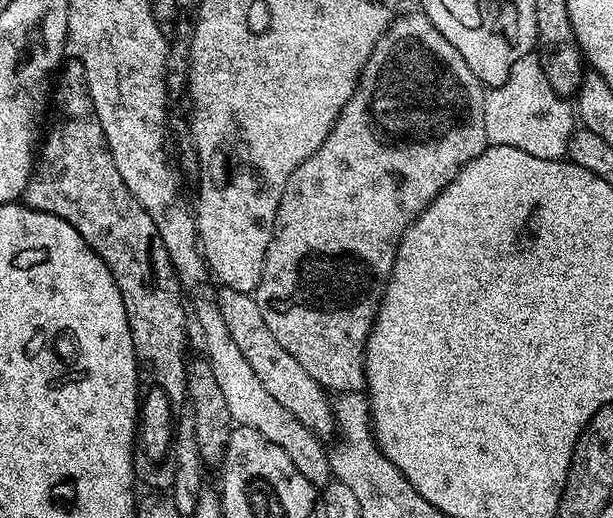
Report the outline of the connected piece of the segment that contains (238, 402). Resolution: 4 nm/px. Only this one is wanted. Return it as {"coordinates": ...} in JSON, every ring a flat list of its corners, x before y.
{"coordinates":[[215,297,198,299,194,318,195,321,196,318,200,321,200,326,204,329,203,357,214,372,214,380,218,380,218,385,222,387,233,423,236,426,254,428,262,432,262,436,266,436,270,444,278,444,278,448,282,448,282,452,290,456,290,464,294,464,294,468,298,468,298,472,302,472,302,476,306,476,306,480,310,480,312,486,323,488,327,482,331,483,333,481,332,460,325,443,316,434,310,432,298,420,298,416,286,412,286,408,282,408,282,404,278,404,278,400,274,400,274,396,270,396,266,388,262,388,262,380,254,376,254,368,250,368,238,344,234,344,234,339,230,336,230,328,226,328,226,320,222,316,220,305,216,303]]}

